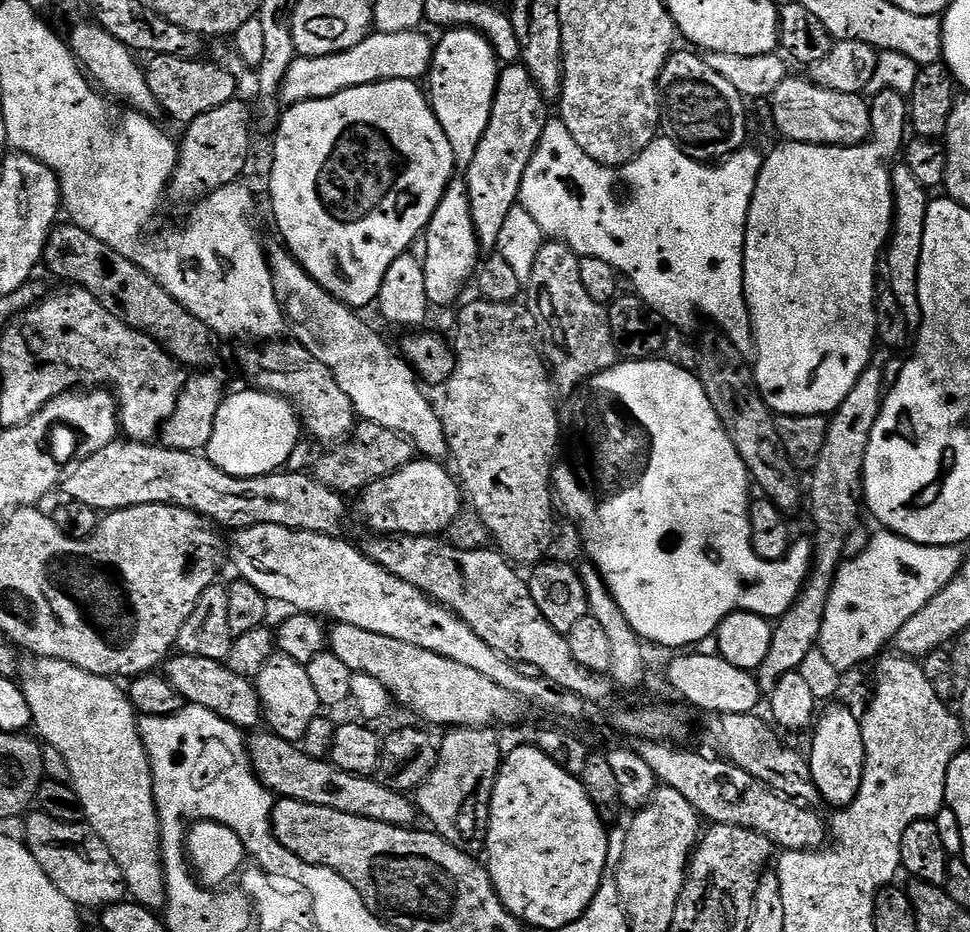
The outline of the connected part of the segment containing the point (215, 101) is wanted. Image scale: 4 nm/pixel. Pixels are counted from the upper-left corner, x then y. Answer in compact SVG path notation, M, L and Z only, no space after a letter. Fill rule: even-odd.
M153 55L146 64L148 85L154 98L165 113L169 112L176 120L187 122L206 114L210 110L218 110L218 106L226 106L226 102L237 99L236 76L227 72L220 64L207 64L204 58L186 56Z

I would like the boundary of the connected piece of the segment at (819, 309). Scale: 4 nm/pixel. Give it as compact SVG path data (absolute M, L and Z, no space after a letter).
M891 90L887 92L877 92L871 97L870 107L872 110L872 131L867 140L862 144L793 144L791 142L780 142L780 145L773 150L769 156L763 157L760 173L758 174L758 182L754 186L754 194L752 195L752 201L750 202L750 210L748 211L748 217L746 218L746 234L744 235L744 301L748 307L748 317L751 320L752 325L752 347L754 349L754 371L756 374L756 384L760 387L760 397L767 402L769 409L773 413L782 416L823 416L825 414L831 414L836 411L836 407L846 398L846 394L850 394L850 390L854 390L854 386L858 382L858 378L864 371L870 367L870 361L868 360L872 356L872 344L874 345L874 333L876 330L876 315L875 315L875 293L876 285L876 263L881 263L882 253L885 251L886 245L892 234L892 221L894 219L894 213L896 207L892 201L892 174L894 171L894 165L892 165L892 159L901 155L902 149L906 143L906 135L910 128L910 121L908 118L908 102L905 97L901 96L898 92Z

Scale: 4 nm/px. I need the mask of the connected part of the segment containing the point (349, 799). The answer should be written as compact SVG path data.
M268 730L257 731L249 737L246 747L256 778L260 779L269 791L283 799L326 806L328 809L354 814L356 817L370 818L372 821L400 827L411 827L418 818L415 803L405 793L395 792L373 777L338 770L331 761L312 758L304 752L303 747L281 738L276 733Z

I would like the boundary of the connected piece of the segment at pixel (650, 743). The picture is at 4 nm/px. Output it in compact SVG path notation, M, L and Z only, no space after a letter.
M637 739L634 750L654 770L657 781L665 788L678 790L690 806L699 812L705 821L716 826L729 824L746 828L768 837L777 849L789 852L819 850L826 844L826 824L811 807L789 800L768 788L761 780L755 780L737 764L729 764L723 758L711 760L700 752L682 752L678 746L658 740Z

